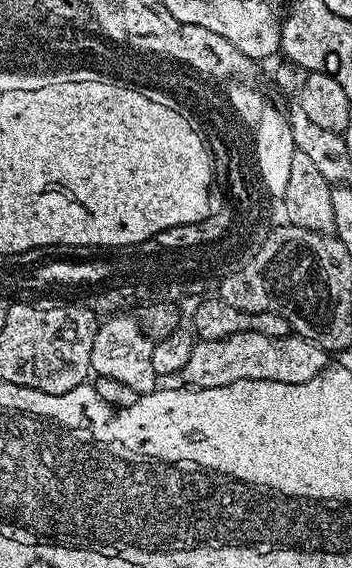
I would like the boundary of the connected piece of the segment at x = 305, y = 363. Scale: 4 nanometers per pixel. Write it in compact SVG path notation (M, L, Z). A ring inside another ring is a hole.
M247 330L222 340L197 341L190 352L190 358L186 360L182 378L188 381L185 383L189 387L197 390L218 388L226 384L234 384L238 380L270 380L271 382L281 382L282 384L306 384L306 380L314 380L314 376L318 376L329 364L329 351L291 332L284 338L271 338L270 336L262 336L262 332L250 332Z

